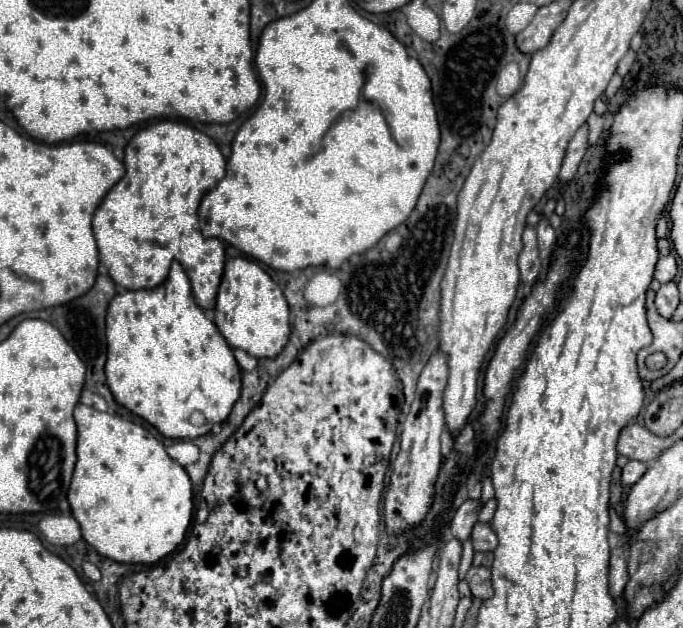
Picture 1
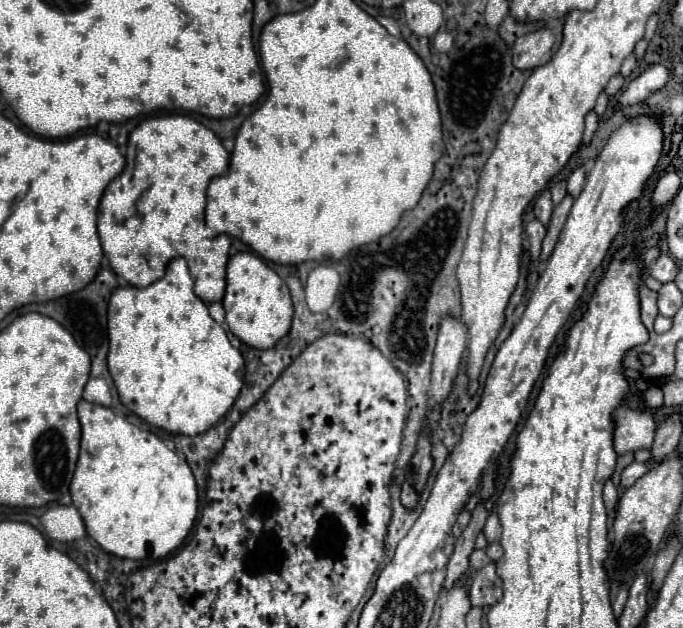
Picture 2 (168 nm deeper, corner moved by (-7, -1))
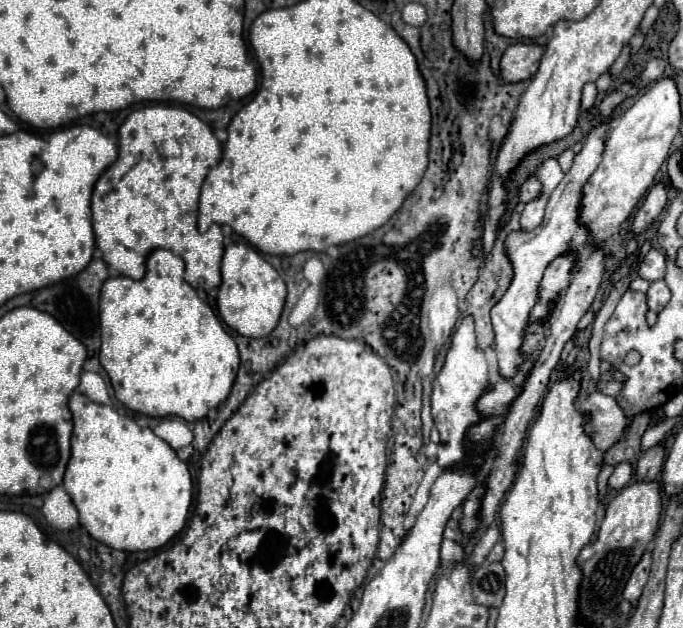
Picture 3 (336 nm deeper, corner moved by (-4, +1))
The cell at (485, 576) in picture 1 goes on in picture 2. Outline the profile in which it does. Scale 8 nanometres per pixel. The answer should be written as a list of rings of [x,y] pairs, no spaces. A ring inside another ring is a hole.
[[[488,564],[486,568],[474,574],[474,584],[470,588],[472,606],[492,606],[502,596],[502,580],[496,574],[496,566]]]

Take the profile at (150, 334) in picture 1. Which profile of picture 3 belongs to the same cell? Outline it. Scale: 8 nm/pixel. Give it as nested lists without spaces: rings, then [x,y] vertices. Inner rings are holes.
[[[157,248],[147,256],[147,272],[141,280],[127,276],[105,280],[99,302],[99,362],[111,378],[117,400],[127,408],[147,416],[179,416],[195,422],[227,400],[239,370],[239,352],[235,340],[223,330],[215,310],[183,280],[183,270],[185,262],[177,254]]]

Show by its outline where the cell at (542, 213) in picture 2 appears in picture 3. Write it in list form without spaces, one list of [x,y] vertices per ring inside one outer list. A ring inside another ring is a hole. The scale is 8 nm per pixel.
[[[529,176],[529,178],[521,184],[521,188],[519,188],[519,198],[521,198],[523,202],[529,202],[529,200],[537,198],[539,192],[541,192],[541,184],[539,184],[539,180],[537,180],[535,176]]]

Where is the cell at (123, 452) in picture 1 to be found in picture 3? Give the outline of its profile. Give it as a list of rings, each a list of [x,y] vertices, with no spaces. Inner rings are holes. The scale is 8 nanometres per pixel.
[[[73,392],[69,410],[73,414],[73,436],[63,488],[77,506],[79,524],[95,540],[115,550],[163,548],[187,522],[193,500],[187,464],[151,428],[141,428],[110,405],[95,404],[81,392]]]

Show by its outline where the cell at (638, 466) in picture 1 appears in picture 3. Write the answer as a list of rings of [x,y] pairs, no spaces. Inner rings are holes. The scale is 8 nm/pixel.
[[[621,462],[615,466],[615,472],[611,474],[609,478],[609,486],[615,488],[615,490],[621,490],[623,486],[627,486],[631,482],[631,476],[633,476],[633,468],[629,462]]]

